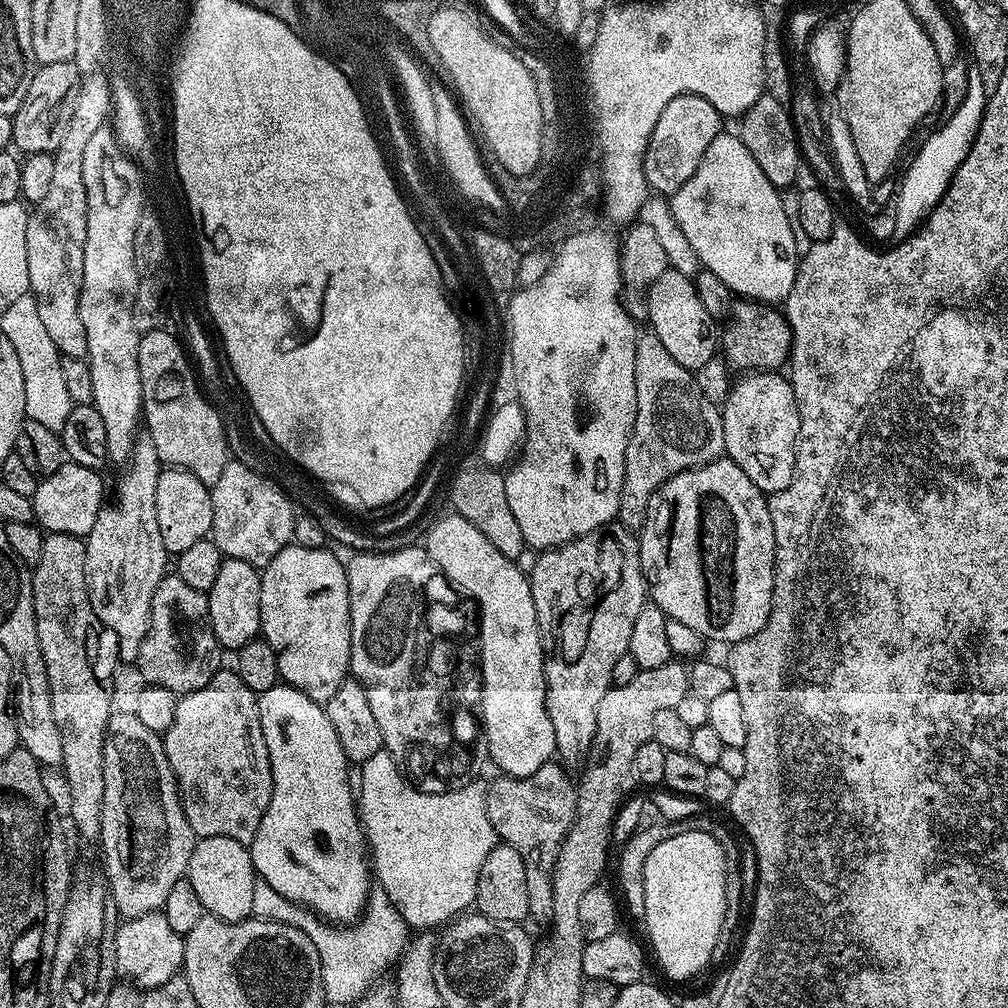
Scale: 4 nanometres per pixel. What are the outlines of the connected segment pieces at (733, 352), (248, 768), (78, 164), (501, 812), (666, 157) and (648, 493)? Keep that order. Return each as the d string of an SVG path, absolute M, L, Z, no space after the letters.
M737 299L730 308L732 328L736 336L723 337L722 355L729 369L740 374L753 370L780 370L789 363L792 351L792 331L783 311L770 304L759 304L756 300Z
M221 670L202 686L202 690L183 693L176 701L174 722L162 733L164 753L180 792L180 805L190 822L190 830L197 838L234 838L234 842L248 846L258 834L262 814L270 806L272 797L272 767L262 738L262 722L258 718L257 693L242 682L235 670Z
M97 70L89 72L81 79L80 89L76 92L74 114L70 114L70 127L58 150L51 153L54 158L54 175L50 178L50 187L46 190L46 198L38 202L28 212L26 222L26 263L29 266L30 295L38 302L38 314L50 334L50 339L61 356L85 358L88 354L86 346L86 329L82 327L82 314L78 314L78 298L82 286L82 258L86 246L86 178L82 178L82 158L86 155L86 146L90 143L90 134L94 130L105 127L113 115L112 90L107 75Z
M560 762L543 764L534 774L529 776L505 776L497 775L493 784L487 785L488 797L486 798L486 814L490 818L490 826L494 826L497 837L503 843L514 846L518 854L522 854L522 866L526 866L526 902L528 903L528 915L534 921L547 921L552 915L554 906L554 890L552 889L552 871L556 865L556 856L560 853L560 847L564 845L564 839L568 837L568 831L572 829L572 823L576 821L576 794L577 785L568 778L565 765Z
M684 94L669 102L666 110L658 114L654 134L650 134L650 142L646 146L644 177L649 189L665 198L671 198L698 170L702 154L706 154L706 146L710 146L710 142L714 142L714 138L722 131L720 123L720 112L698 94Z
M651 330L636 341L634 390L636 421L626 446L618 522L638 534L646 522L648 500L664 483L674 474L721 459L725 451L721 409L703 396L693 372L674 362Z

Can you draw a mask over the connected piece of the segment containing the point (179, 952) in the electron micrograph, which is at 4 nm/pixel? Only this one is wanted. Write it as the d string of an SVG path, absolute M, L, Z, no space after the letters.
M163 911L134 916L123 921L124 925L116 932L117 973L127 983L139 990L147 990L162 986L162 982L170 982L184 967L184 937L170 927Z

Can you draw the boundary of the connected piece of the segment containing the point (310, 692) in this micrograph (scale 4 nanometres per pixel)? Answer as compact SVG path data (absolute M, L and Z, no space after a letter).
M295 542L282 549L278 554L260 572L260 630L262 639L270 642L274 654L278 658L278 670L280 671L280 680L288 684L291 688L302 690L311 700L316 700L319 704L327 705L330 698L342 686L344 680L349 679L350 665L352 663L352 623L350 622L350 598L344 596L344 582L348 579L346 564L343 559L339 560L334 553L328 552L327 547L307 548Z

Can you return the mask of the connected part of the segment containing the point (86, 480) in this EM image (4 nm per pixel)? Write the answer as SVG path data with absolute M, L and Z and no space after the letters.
M66 462L54 470L54 474L43 477L37 483L32 497L35 523L39 524L45 533L57 532L86 538L90 530L94 530L94 522L98 519L101 508L105 507L104 480L95 468L78 466Z

